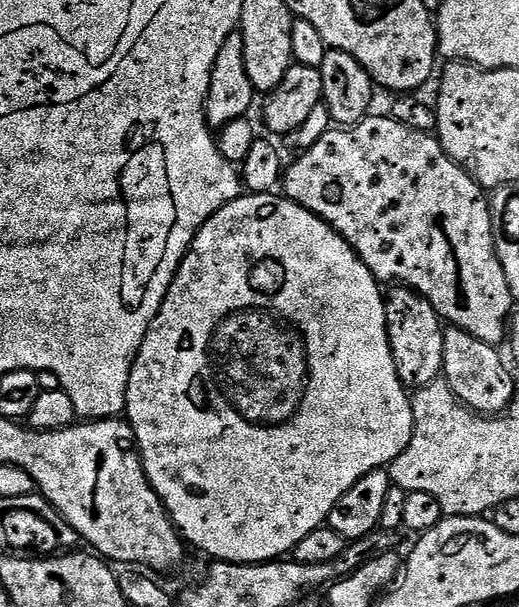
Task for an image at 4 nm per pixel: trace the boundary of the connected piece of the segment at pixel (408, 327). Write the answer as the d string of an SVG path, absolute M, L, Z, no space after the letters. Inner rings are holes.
M404 284L388 289L386 345L391 358L399 369L399 378L404 387L422 388L436 381L443 373L443 331L444 323L428 298Z

